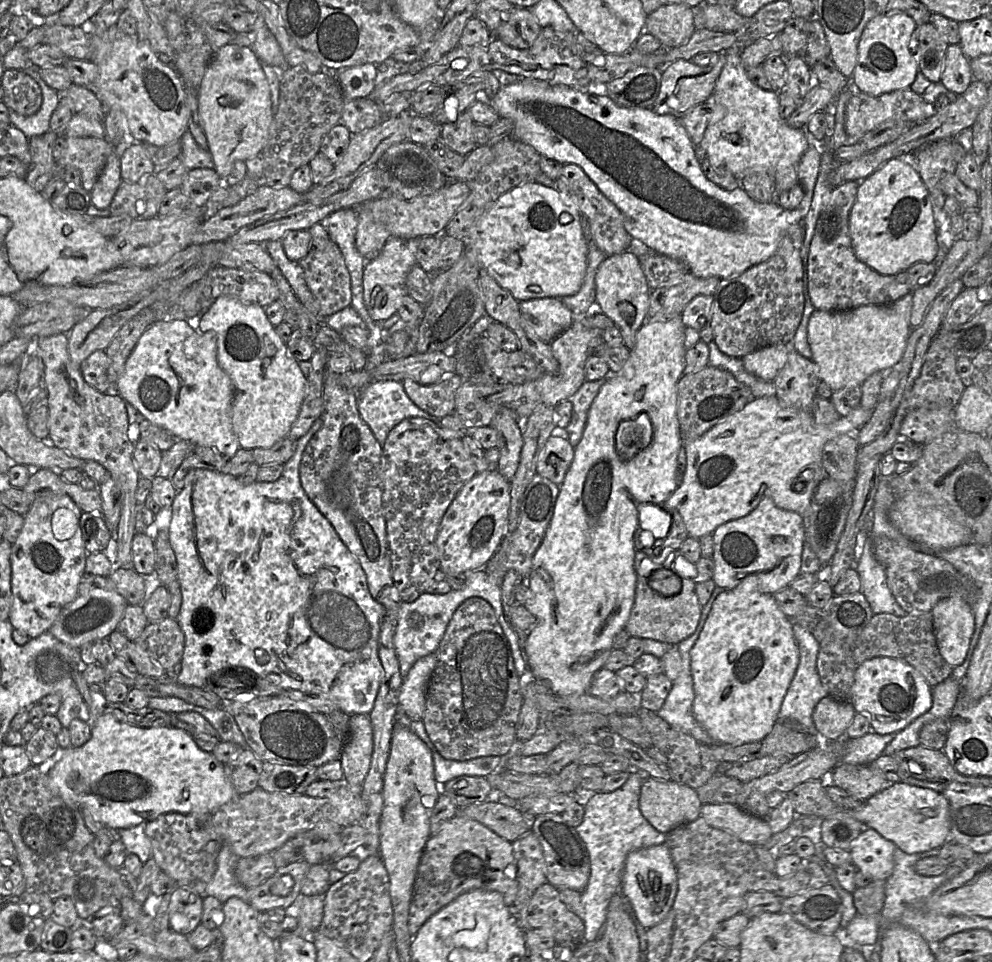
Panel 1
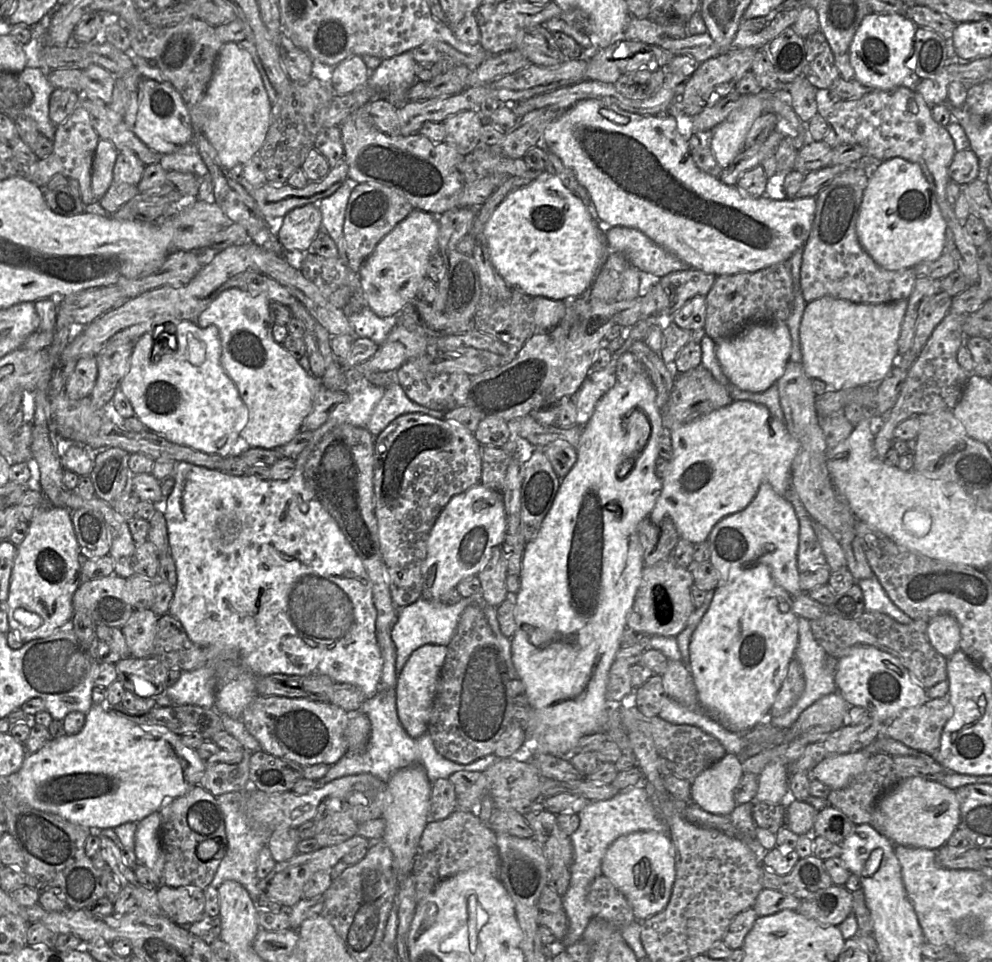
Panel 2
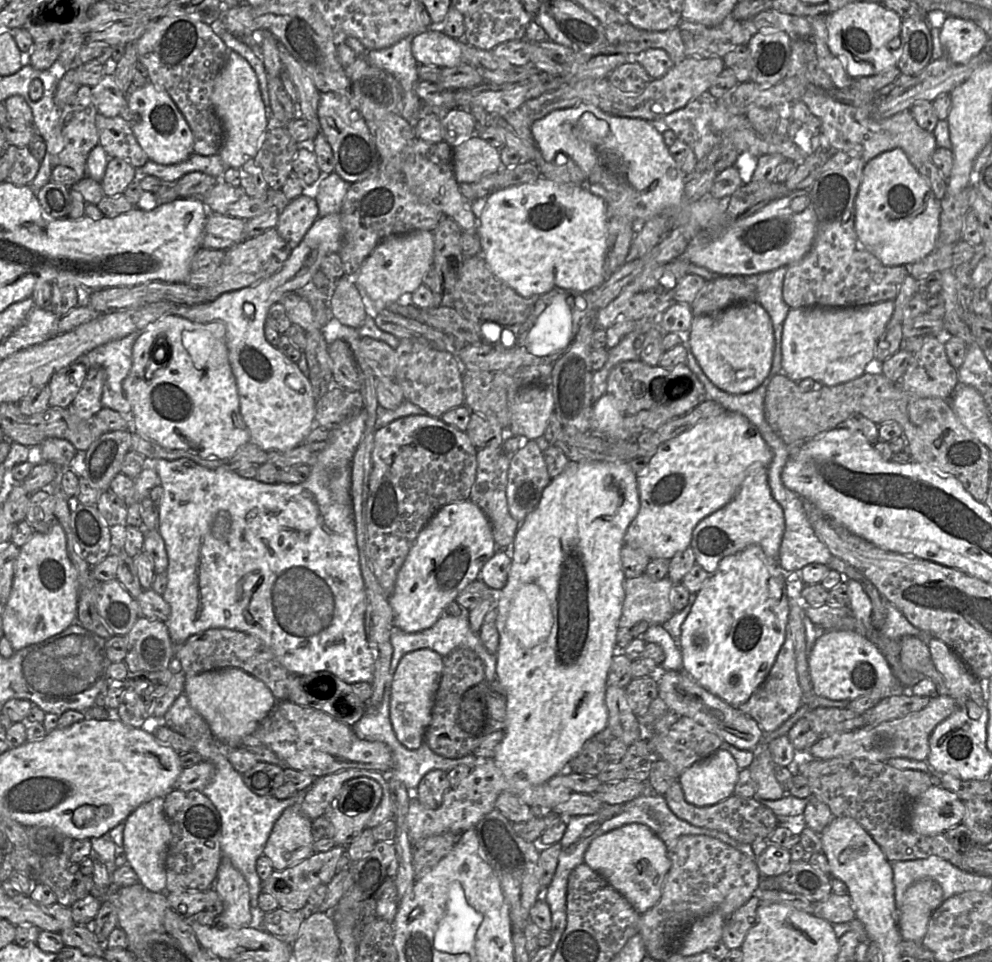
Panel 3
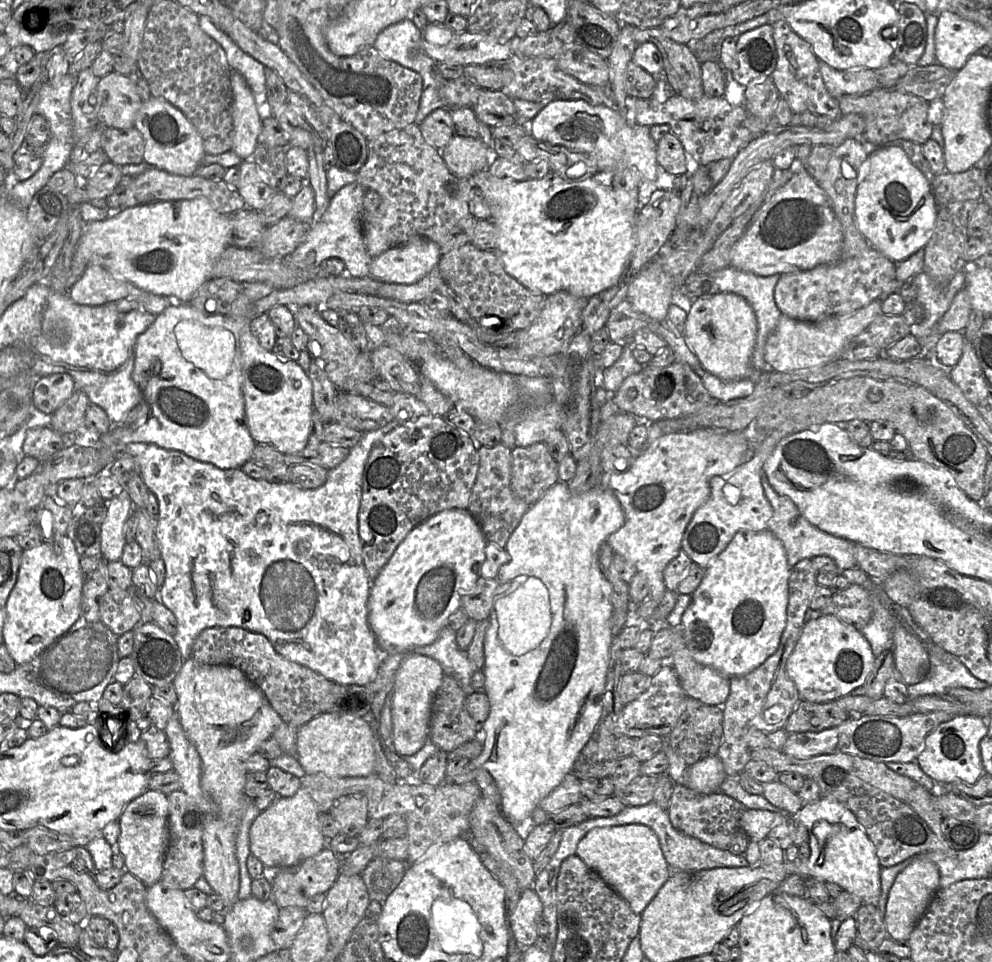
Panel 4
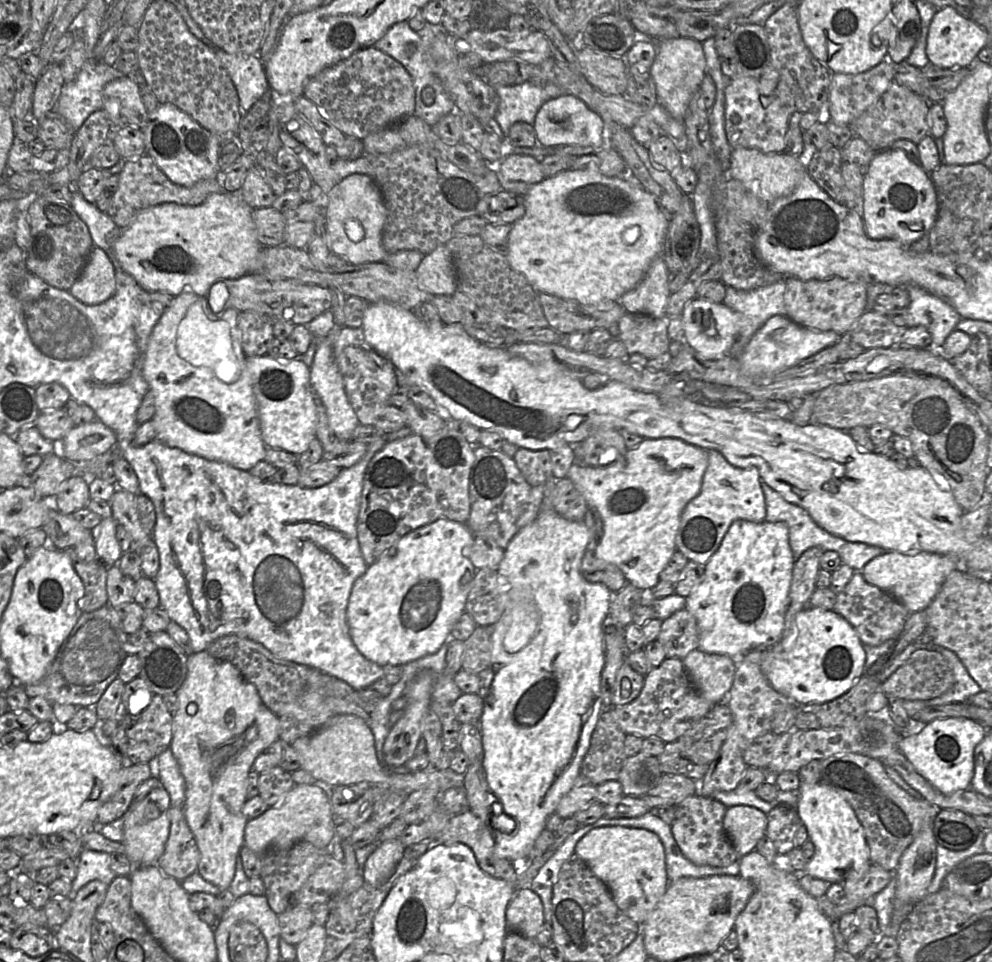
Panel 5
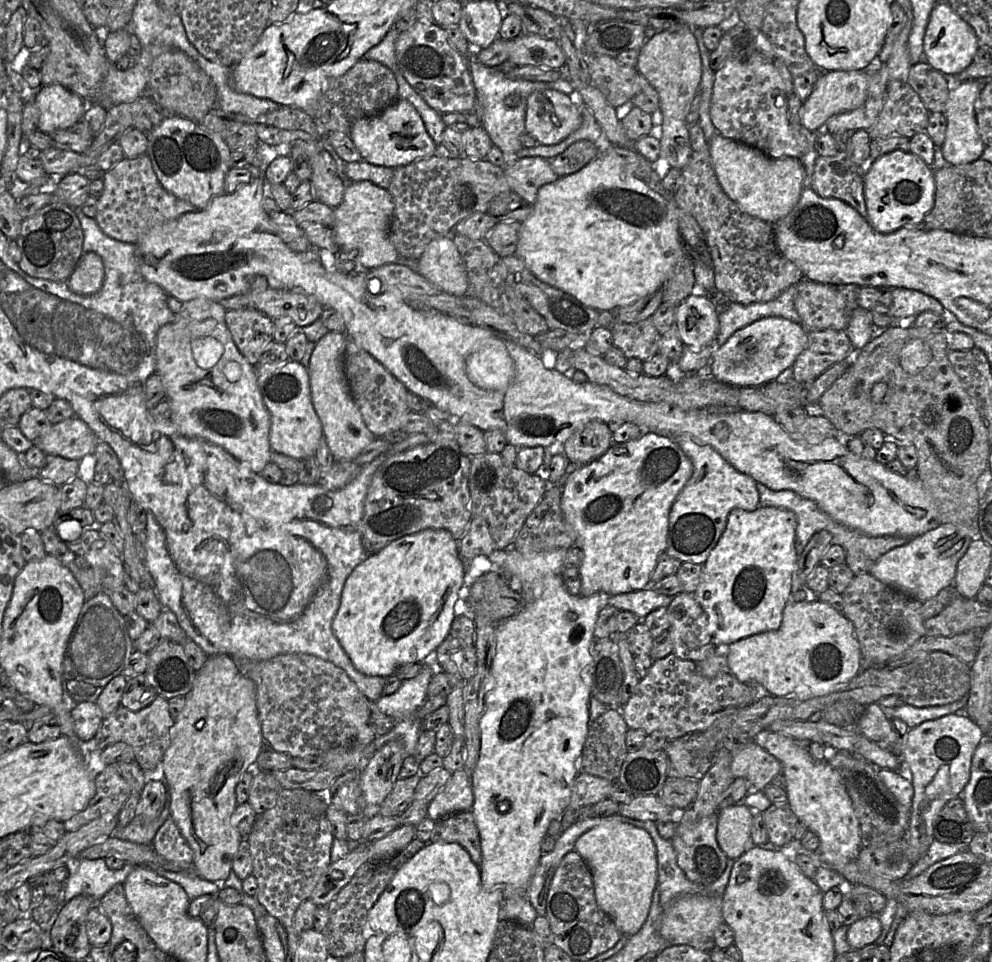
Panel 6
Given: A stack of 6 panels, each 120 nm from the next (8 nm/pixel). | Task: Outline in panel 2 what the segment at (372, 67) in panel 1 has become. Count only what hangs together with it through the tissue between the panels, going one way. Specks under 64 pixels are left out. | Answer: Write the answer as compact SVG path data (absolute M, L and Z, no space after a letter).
M352 55L332 67L331 86L336 95L346 95L367 86L370 73L361 56Z

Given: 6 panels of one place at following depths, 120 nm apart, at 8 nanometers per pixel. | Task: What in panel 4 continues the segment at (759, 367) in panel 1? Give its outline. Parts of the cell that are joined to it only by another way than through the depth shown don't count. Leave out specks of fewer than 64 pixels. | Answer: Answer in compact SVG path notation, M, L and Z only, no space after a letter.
M717 293L693 300L687 307L684 337L701 366L720 379L727 381L750 379L754 383L759 380L762 372L752 364L757 333L755 312L739 295Z

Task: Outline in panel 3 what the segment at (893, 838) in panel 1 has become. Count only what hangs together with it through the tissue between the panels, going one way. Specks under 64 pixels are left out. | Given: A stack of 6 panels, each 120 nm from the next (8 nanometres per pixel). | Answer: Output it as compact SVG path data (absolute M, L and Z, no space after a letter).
M930 786L913 801L908 816L909 827L922 835L945 833L962 822L964 801L940 786Z

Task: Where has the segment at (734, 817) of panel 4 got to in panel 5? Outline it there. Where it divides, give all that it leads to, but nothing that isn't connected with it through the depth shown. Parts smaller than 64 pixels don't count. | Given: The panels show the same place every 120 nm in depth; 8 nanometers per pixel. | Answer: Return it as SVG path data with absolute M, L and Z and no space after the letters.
M691 795L675 806L671 832L684 856L699 866L727 867L742 857L732 846L723 829L727 807L712 797Z

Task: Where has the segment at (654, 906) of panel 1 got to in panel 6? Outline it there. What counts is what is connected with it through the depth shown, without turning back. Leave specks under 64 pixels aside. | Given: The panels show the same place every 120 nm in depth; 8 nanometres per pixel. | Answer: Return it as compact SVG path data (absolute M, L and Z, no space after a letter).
M620 821L598 825L582 834L575 851L589 867L599 908L608 915L623 936L636 934L644 925L658 886L654 842L647 831Z

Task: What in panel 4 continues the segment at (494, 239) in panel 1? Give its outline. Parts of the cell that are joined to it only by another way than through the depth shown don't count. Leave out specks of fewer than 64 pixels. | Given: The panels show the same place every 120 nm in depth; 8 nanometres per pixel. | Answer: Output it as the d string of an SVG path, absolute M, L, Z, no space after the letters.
M488 170L475 173L470 183L477 187L483 194L491 211L491 219L487 220L494 224L496 229L496 248L494 253L501 260L504 270L525 288L533 293L549 296L556 292L567 292L573 296L589 299L616 285L631 257L636 245L635 215L627 213L619 207L612 188L602 185L593 178L583 181L568 181L563 177L550 172L542 179L524 180L520 182L502 181L492 176Z

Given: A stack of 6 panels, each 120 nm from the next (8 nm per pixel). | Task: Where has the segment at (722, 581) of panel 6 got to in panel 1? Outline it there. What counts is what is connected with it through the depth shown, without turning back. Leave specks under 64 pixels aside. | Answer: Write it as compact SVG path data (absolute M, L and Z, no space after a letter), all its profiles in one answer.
M751 587L725 590L714 601L705 625L690 651L690 671L694 690L693 715L720 745L760 741L779 721L780 707L799 661L792 627L793 620L779 609L772 595Z

